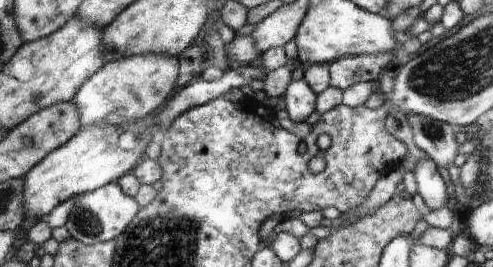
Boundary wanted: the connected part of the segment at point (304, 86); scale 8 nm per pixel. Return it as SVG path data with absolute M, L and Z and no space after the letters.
M291 80L283 94L285 110L293 122L304 122L314 112L316 94L309 83L302 80Z

